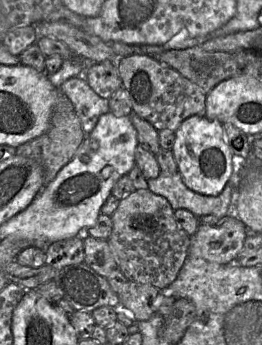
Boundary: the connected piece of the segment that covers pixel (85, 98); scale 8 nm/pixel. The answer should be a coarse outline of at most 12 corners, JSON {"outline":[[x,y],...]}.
{"outline":[[83,76],[69,78],[59,90],[73,104],[85,134],[109,99],[100,97]]}

